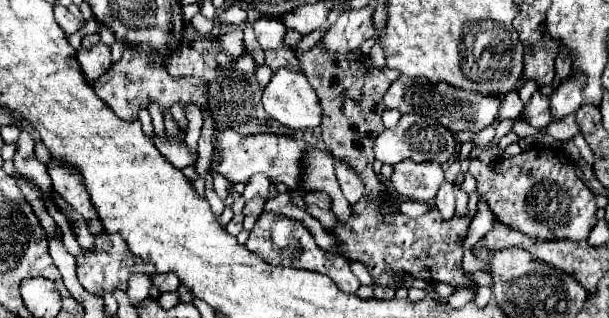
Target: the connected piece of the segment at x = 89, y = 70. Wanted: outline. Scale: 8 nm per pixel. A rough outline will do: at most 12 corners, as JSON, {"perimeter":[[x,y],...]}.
{"perimeter":[[103,42],[79,48],[77,60],[89,82],[111,68],[111,48]]}

